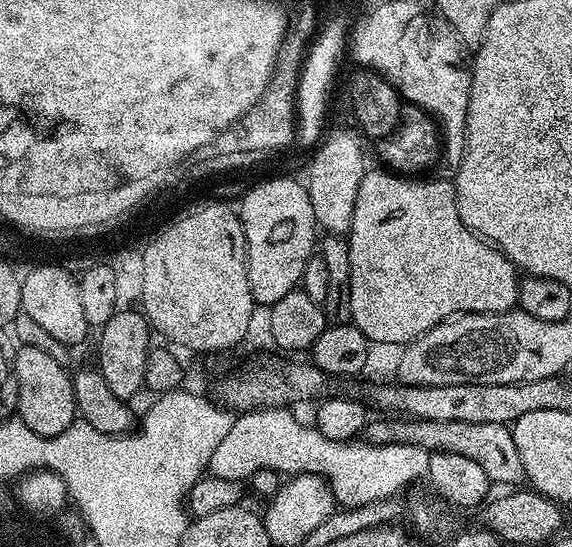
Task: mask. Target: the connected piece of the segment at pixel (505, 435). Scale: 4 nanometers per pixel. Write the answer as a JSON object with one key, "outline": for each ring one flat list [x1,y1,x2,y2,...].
{"outline":[[381,417,374,418,366,423,363,432,364,438,371,443,414,443,430,453,435,451,450,451,459,453,465,457,471,457,475,465,480,465,483,473,487,473,490,484,513,483,509,485,521,485,526,482,523,461,519,457,519,449,515,449,512,430,506,425,486,425,485,422,471,425,467,421,427,421,426,419,415,419,412,417]]}

